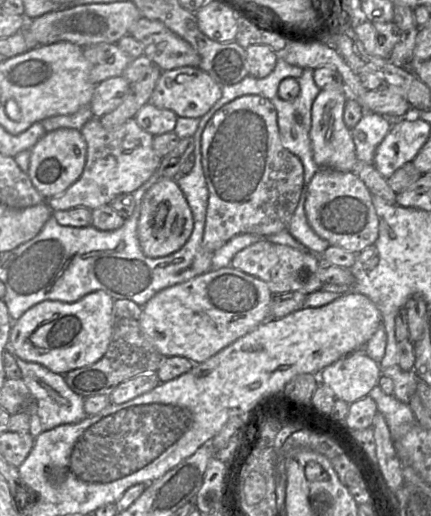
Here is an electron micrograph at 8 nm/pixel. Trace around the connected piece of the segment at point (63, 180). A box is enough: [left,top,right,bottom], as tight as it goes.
[28,128,87,199]

